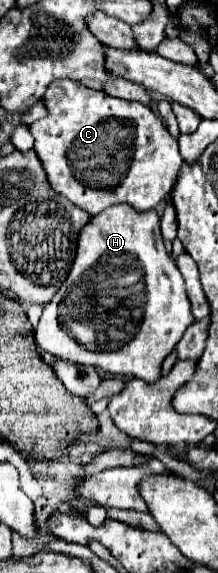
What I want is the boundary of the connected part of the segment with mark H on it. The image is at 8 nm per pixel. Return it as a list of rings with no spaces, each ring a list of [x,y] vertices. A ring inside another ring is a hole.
[[[109,206],[101,214],[93,216],[81,230],[77,240],[77,254],[69,276],[61,284],[53,300],[43,308],[39,326],[35,328],[35,342],[37,348],[41,348],[43,352],[49,352],[51,356],[65,362],[93,366],[111,374],[141,378],[153,384],[161,376],[161,362],[173,352],[175,344],[181,340],[193,320],[195,318],[191,314],[191,304],[185,294],[185,282],[181,278],[181,272],[177,270],[173,258],[163,246],[157,212],[153,210],[139,214],[131,206]],[[107,286],[113,288],[115,298],[107,298]],[[71,320],[91,326],[93,340],[81,342],[75,334],[63,334],[63,328]]]

